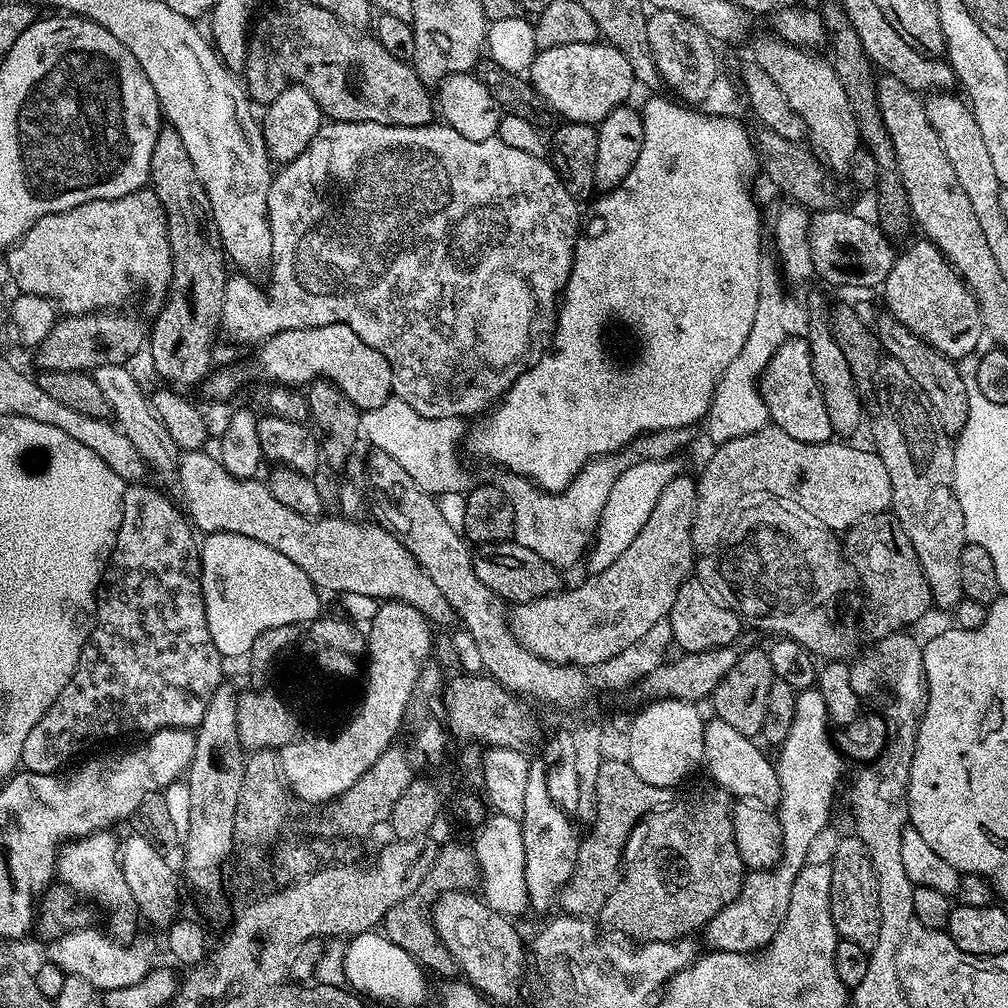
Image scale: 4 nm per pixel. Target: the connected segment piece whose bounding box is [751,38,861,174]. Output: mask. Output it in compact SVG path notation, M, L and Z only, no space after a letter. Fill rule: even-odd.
M779 38L771 39L766 41L765 44L758 45L753 50L751 59L759 68L766 70L766 74L770 74L770 78L774 78L774 83L778 85L778 90L782 90L782 94L786 97L786 102L790 102L790 108L794 110L794 114L798 114L798 118L802 118L806 133L806 144L812 155L830 173L847 173L850 166L850 158L854 154L854 150L861 147L861 142L858 122L854 118L854 110L850 106L850 98L846 94L838 74L832 69L831 63L825 57L823 60L822 57L816 56L820 54L815 51L797 48L784 43Z

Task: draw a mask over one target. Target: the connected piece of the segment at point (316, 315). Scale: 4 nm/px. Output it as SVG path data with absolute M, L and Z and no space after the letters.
M343 122L329 123L319 135L313 138L311 144L308 145L300 156L285 163L273 175L270 194L268 195L268 225L270 226L270 238L272 239L272 258L270 261L270 269L272 268L272 289L269 290L267 296L252 281L253 277L251 275L233 275L226 286L226 302L224 303L224 315L222 317L223 331L228 331L240 344L253 344L253 346L256 346L265 340L269 340L274 334L285 332L291 328L313 328L314 326L345 324L346 326L350 326L350 330L354 330L354 334L358 334L358 338L362 338L362 342L366 342L366 346L374 346L374 350L378 350L378 354L382 354L386 358L386 362L390 362L392 391L395 399L406 402L406 406L418 410L418 414L422 414L422 418L469 418L468 416L476 415L476 417L479 417L482 413L491 409L499 401L500 397L505 392L508 392L513 382L526 369L535 365L544 354L551 341L551 336L555 332L558 297L563 293L564 287L568 285L568 279L572 273L572 263L576 257L576 241L579 240L582 231L582 216L580 220L581 205L568 193L566 186L562 186L560 176L556 173L556 169L552 167L551 163L545 157L544 160L542 157L543 155L535 152L527 152L526 150L506 146L505 142L497 138L483 140L482 142L474 142L470 138L462 138L462 134L458 134L458 130L454 130L450 125L443 122L433 122L431 124L423 124L422 126L386 126L378 122L358 122L357 124L345 124Z

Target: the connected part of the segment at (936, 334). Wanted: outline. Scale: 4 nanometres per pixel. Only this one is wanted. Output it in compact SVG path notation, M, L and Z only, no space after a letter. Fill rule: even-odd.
M917 240L917 244L910 245L905 252L897 255L894 266L890 266L890 274L886 274L882 285L884 308L922 342L928 343L949 360L959 362L973 355L981 347L980 340L985 339L978 302L942 250L929 240Z

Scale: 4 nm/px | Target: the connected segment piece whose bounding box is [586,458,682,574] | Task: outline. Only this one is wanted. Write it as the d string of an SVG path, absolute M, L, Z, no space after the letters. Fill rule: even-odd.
M676 458L670 460L638 460L632 463L614 482L614 486L610 490L610 498L606 498L606 506L602 510L600 521L596 523L594 539L586 556L589 573L595 574L606 570L606 566L613 564L618 558L618 554L622 554L622 550L626 550L626 546L630 546L630 542L634 542L634 538L642 530L642 526L646 526L646 522L650 518L650 510L654 510L666 482L670 482L676 476L681 475L682 468L680 468L678 461L679 459Z

